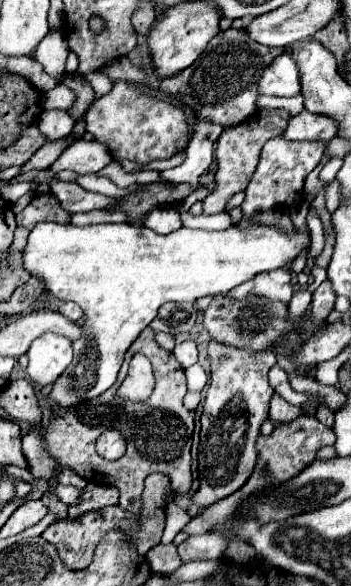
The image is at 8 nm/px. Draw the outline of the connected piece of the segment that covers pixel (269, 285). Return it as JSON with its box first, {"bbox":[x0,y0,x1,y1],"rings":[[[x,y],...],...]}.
{"bbox":[228,269,292,303],"rings":[[[276,269],[270,273],[260,273],[256,279],[248,281],[228,293],[228,297],[232,297],[232,299],[246,299],[248,295],[262,295],[268,299],[280,299],[280,301],[288,303],[292,297],[290,271]]]}

